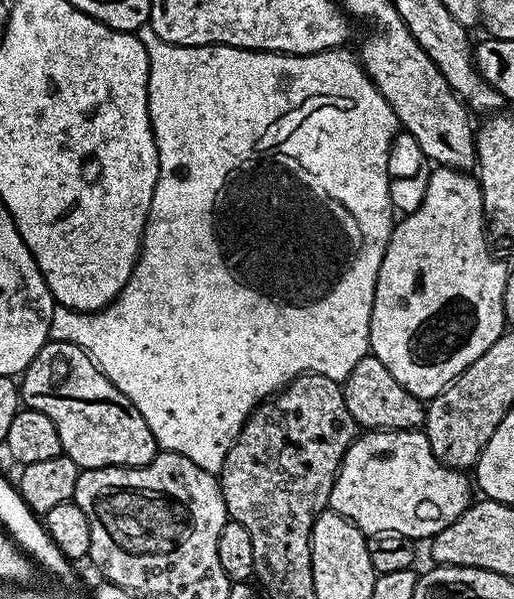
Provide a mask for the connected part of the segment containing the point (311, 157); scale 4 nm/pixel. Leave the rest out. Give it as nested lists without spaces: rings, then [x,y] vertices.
[[[148,26],[137,29],[135,34],[145,44],[149,59],[149,121],[153,127],[153,136],[157,139],[157,157],[159,158],[159,178],[155,186],[155,194],[151,198],[149,217],[145,223],[145,238],[141,246],[141,254],[137,257],[137,265],[133,267],[131,278],[125,283],[121,293],[100,312],[76,312],[73,308],[54,307],[49,327],[49,340],[71,342],[82,348],[93,359],[93,363],[101,369],[102,374],[133,403],[135,410],[139,410],[139,414],[143,414],[143,422],[147,422],[151,434],[157,439],[158,449],[183,454],[183,458],[191,458],[191,462],[195,462],[195,466],[203,466],[203,470],[217,474],[220,473],[231,446],[241,433],[241,427],[258,404],[264,404],[266,400],[293,381],[296,376],[304,376],[307,372],[314,372],[320,376],[343,382],[351,374],[351,370],[355,370],[355,365],[364,356],[370,355],[369,323],[375,298],[375,286],[379,278],[379,266],[383,262],[383,254],[387,250],[387,242],[391,238],[395,223],[395,209],[389,197],[387,158],[393,137],[399,131],[399,125],[397,115],[391,110],[391,106],[383,98],[380,90],[373,85],[373,80],[362,68],[360,59],[354,53],[352,56],[351,53],[345,52],[349,50],[316,52],[310,56],[286,56],[284,52],[251,52],[248,48],[232,48],[226,44],[204,44],[203,46],[168,44],[163,38],[159,38],[159,34],[155,34],[153,28]]]

